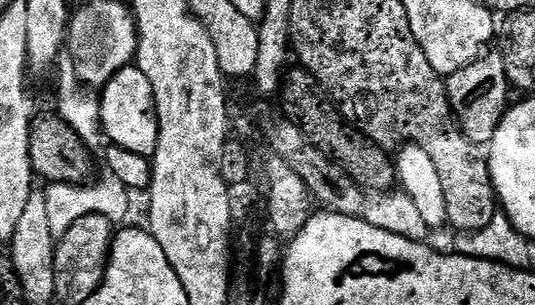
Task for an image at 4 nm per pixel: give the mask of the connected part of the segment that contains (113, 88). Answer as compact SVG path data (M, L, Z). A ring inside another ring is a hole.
M129 65L102 88L101 95L104 96L99 96L98 106L103 134L108 134L115 146L130 153L151 157L156 151L158 121L150 81L146 81L146 77L135 65Z

